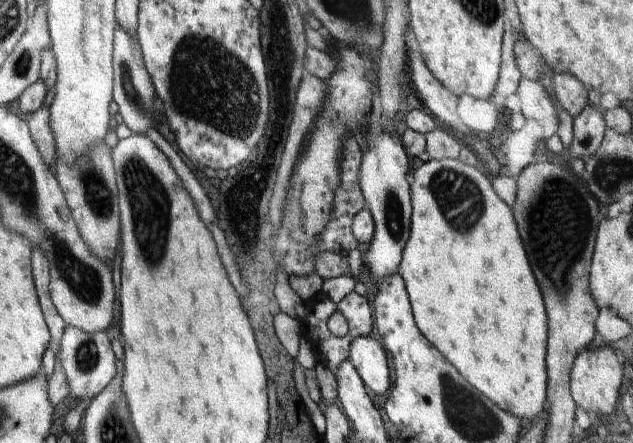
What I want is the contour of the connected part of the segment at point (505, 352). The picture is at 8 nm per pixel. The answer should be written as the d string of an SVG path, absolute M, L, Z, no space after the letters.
M430 160L426 164L422 164L420 168L414 170L412 174L412 184L410 184L410 204L412 204L412 216L410 216L410 236L408 242L402 250L402 262L398 266L398 274L402 276L408 300L410 300L410 308L412 308L412 316L414 316L414 324L418 328L418 332L458 370L458 374L470 384L474 386L474 390L478 390L482 396L486 396L488 400L492 400L498 408L502 408L504 412L512 414L514 418L530 418L534 420L536 416L540 416L546 408L546 338L548 338L548 316L546 316L546 308L544 308L544 300L538 292L538 286L532 278L522 242L518 238L518 230L514 226L514 218L510 208L506 208L506 204L492 192L490 182L476 172L472 166L462 164L460 160Z

